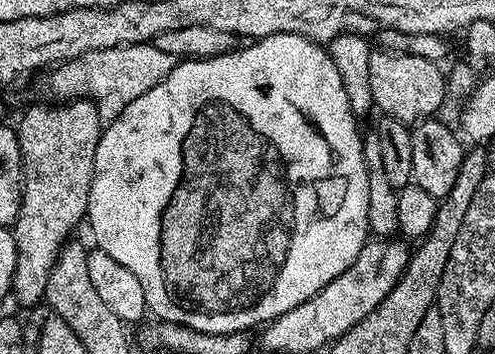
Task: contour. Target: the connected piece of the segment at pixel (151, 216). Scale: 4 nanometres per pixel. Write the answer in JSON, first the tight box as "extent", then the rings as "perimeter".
{"extent":[86,34,370,334],"perimeter":[[[298,34],[263,36],[261,40],[249,43],[249,45],[249,48],[240,46],[233,51],[209,60],[185,59],[183,62],[177,63],[176,69],[165,80],[158,82],[158,86],[154,86],[154,90],[146,90],[146,94],[142,94],[142,98],[134,98],[134,102],[130,102],[130,106],[123,108],[119,116],[111,121],[112,125],[109,128],[107,125],[101,131],[98,150],[94,158],[94,174],[92,175],[90,198],[88,199],[86,224],[92,227],[92,236],[96,239],[95,247],[101,252],[110,254],[110,258],[114,258],[114,262],[122,262],[122,266],[126,266],[130,270],[130,274],[134,274],[134,278],[138,278],[138,282],[142,282],[142,294],[146,294],[148,312],[151,315],[156,315],[153,317],[159,318],[161,321],[190,326],[194,330],[209,332],[210,334],[248,332],[252,330],[255,324],[260,324],[259,326],[267,325],[282,314],[294,310],[294,306],[306,302],[311,296],[318,294],[327,284],[334,282],[334,278],[338,278],[338,274],[342,274],[342,270],[346,270],[346,266],[350,266],[350,262],[354,262],[354,258],[358,258],[362,246],[368,243],[370,239],[367,208],[368,174],[366,162],[363,158],[362,132],[356,129],[358,117],[352,113],[352,107],[346,98],[346,86],[342,86],[342,74],[338,74],[338,66],[334,66],[327,47],[316,44],[313,40],[302,38]]]}

